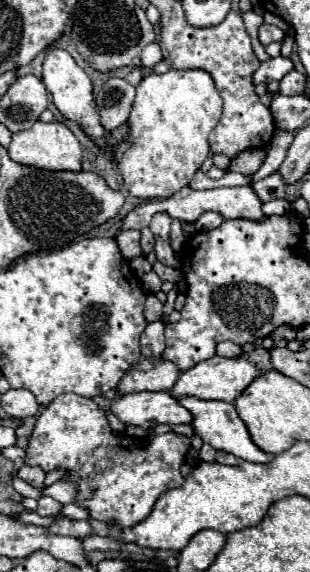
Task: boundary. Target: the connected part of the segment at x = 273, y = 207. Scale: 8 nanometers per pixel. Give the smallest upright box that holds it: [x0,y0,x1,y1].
[262,200,290,216]

